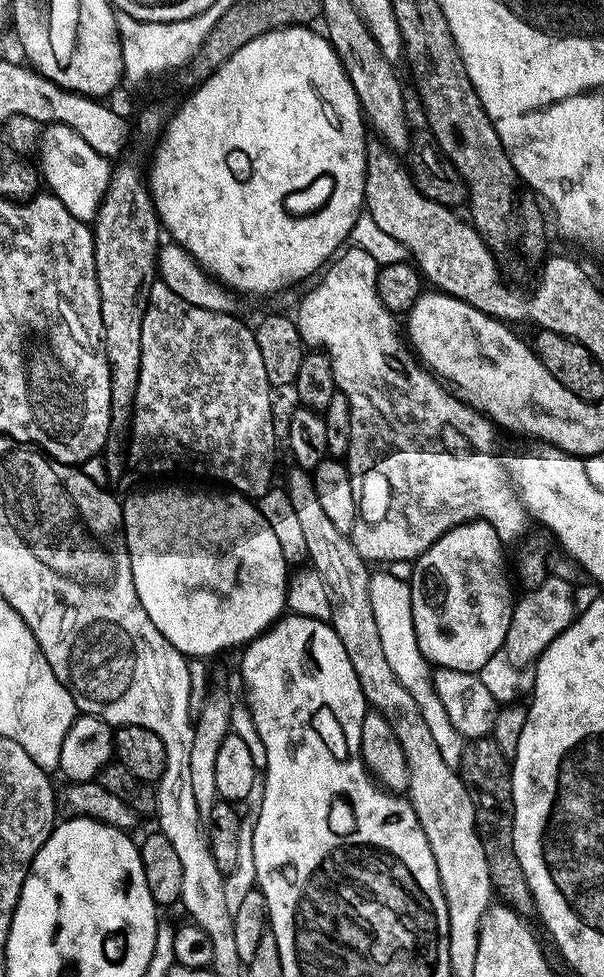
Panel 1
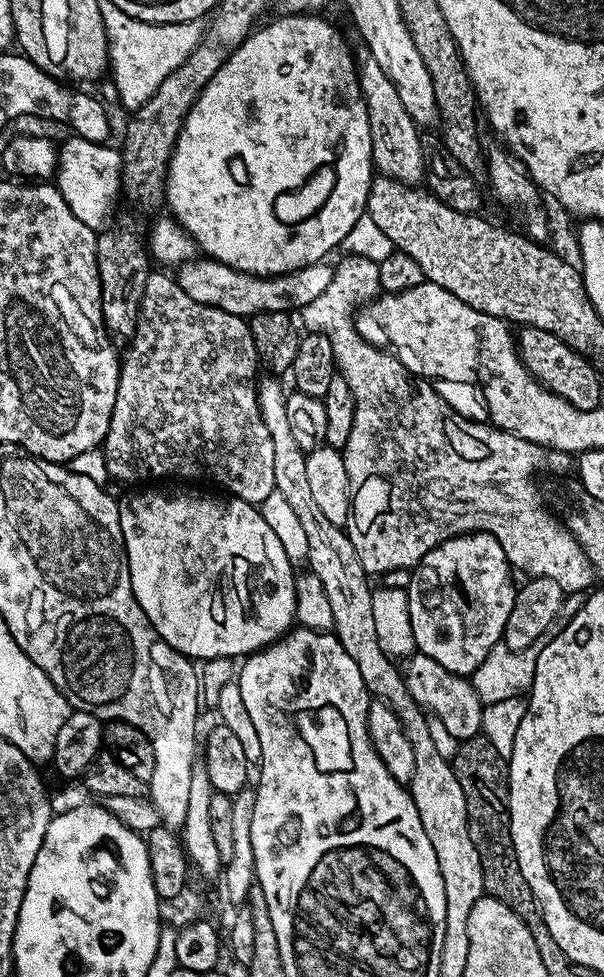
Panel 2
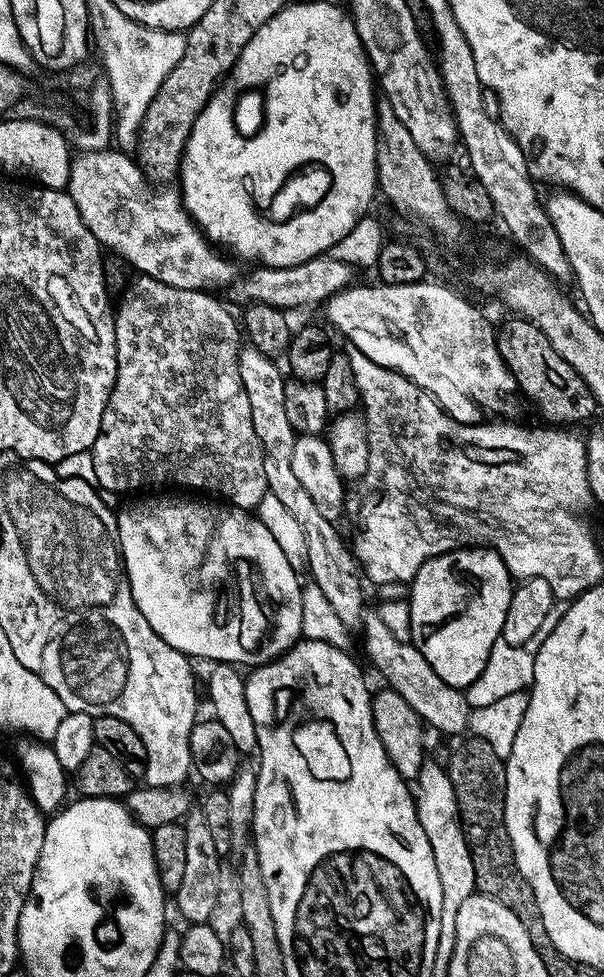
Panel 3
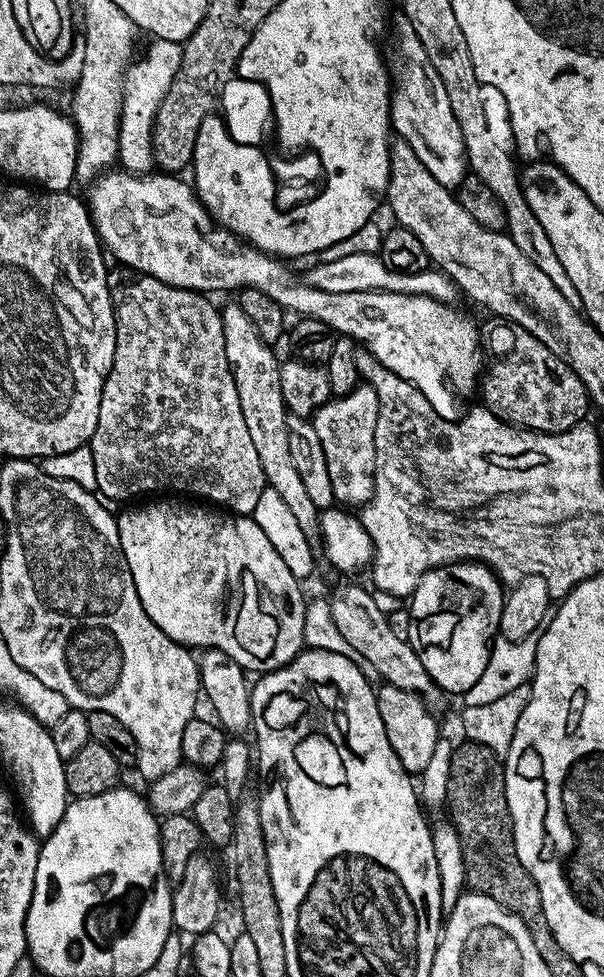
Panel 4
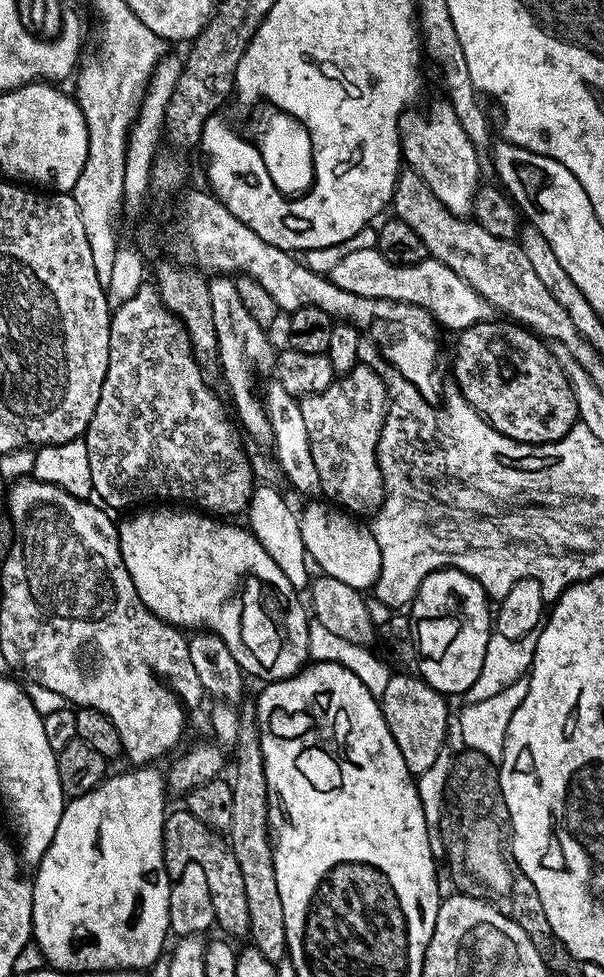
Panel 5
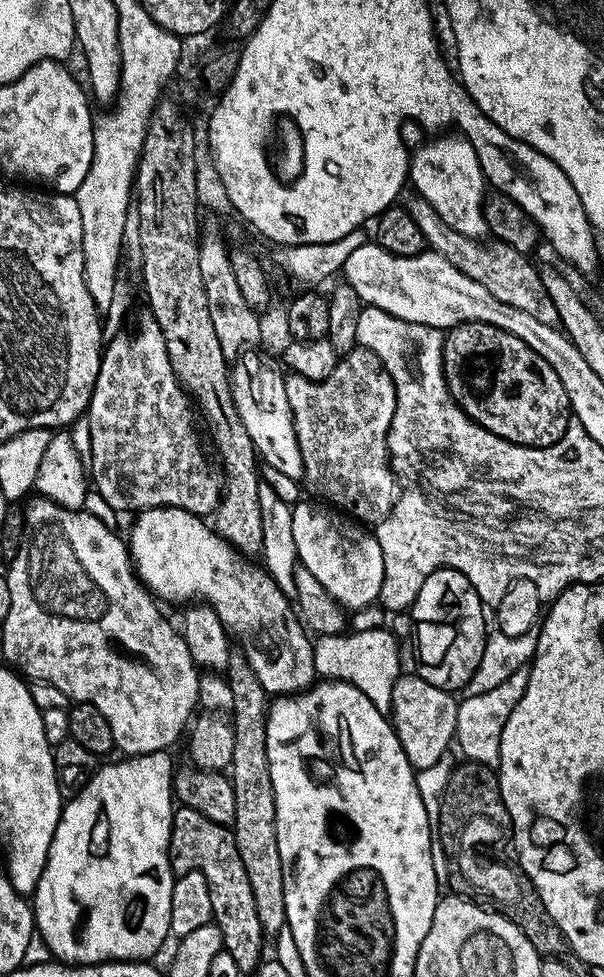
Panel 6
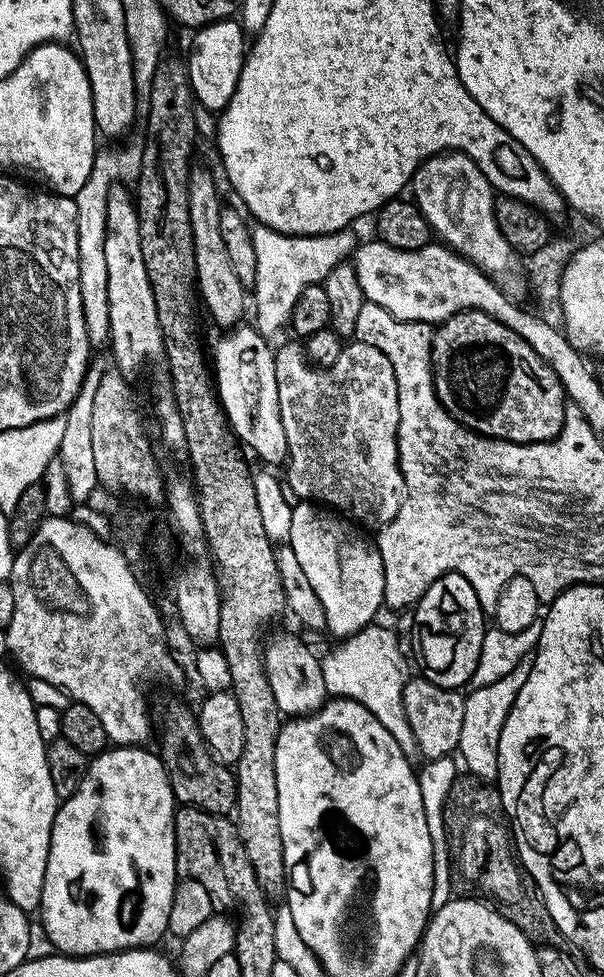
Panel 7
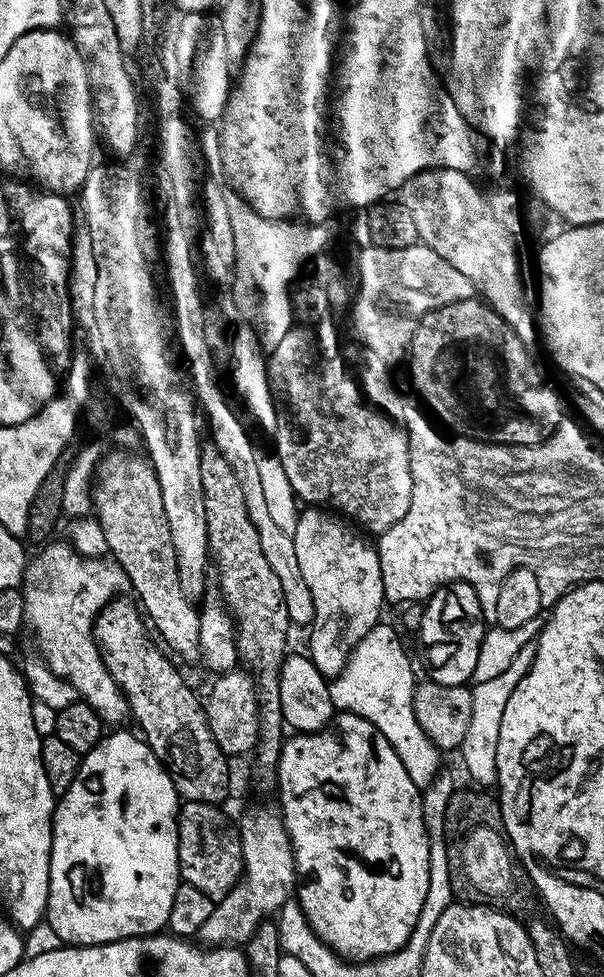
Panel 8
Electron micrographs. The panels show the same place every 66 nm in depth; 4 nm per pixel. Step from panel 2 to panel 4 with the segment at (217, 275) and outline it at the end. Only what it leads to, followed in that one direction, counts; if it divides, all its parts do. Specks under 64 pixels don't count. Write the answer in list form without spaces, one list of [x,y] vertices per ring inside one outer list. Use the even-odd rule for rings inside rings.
[[[371,252],[346,254],[346,258],[334,258],[334,262],[320,260],[309,270],[306,283],[314,290],[326,290],[329,294],[350,294],[351,292],[397,292],[398,294],[422,294],[444,304],[452,304],[458,296],[456,284],[447,274],[429,270],[418,274],[394,272],[380,261],[379,255]]]

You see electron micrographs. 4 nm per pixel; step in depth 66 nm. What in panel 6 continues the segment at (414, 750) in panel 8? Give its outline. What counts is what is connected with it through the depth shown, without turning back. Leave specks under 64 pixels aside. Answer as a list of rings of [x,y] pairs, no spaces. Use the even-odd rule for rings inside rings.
[[[387,627],[368,628],[365,632],[352,632],[338,636],[319,637],[312,645],[316,675],[329,680],[341,680],[358,686],[379,712],[387,713],[392,706],[392,687],[402,675],[397,637]]]

